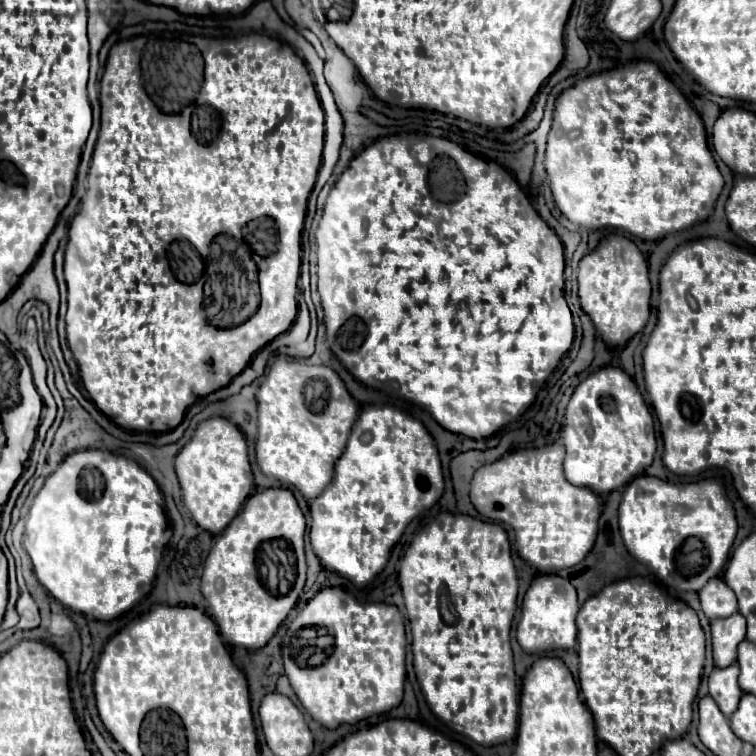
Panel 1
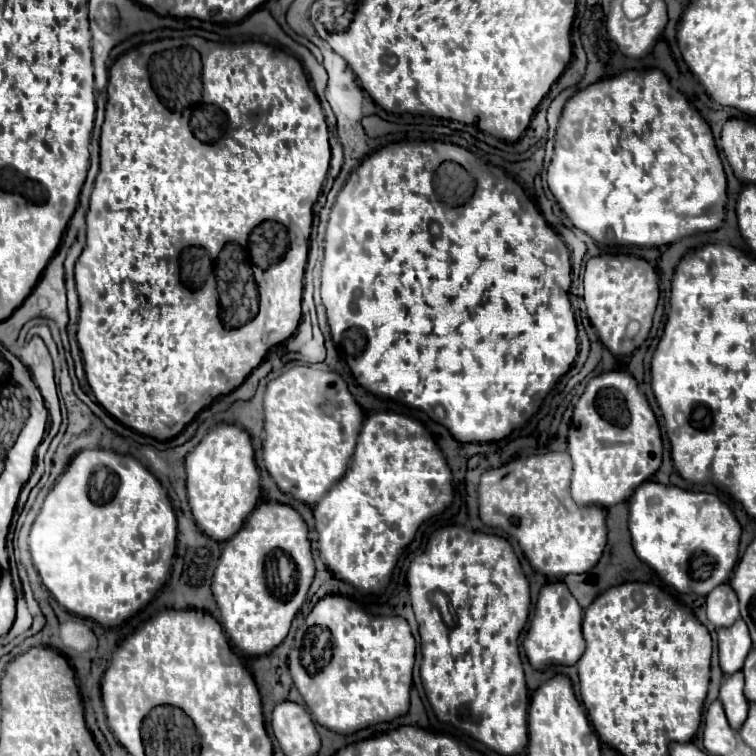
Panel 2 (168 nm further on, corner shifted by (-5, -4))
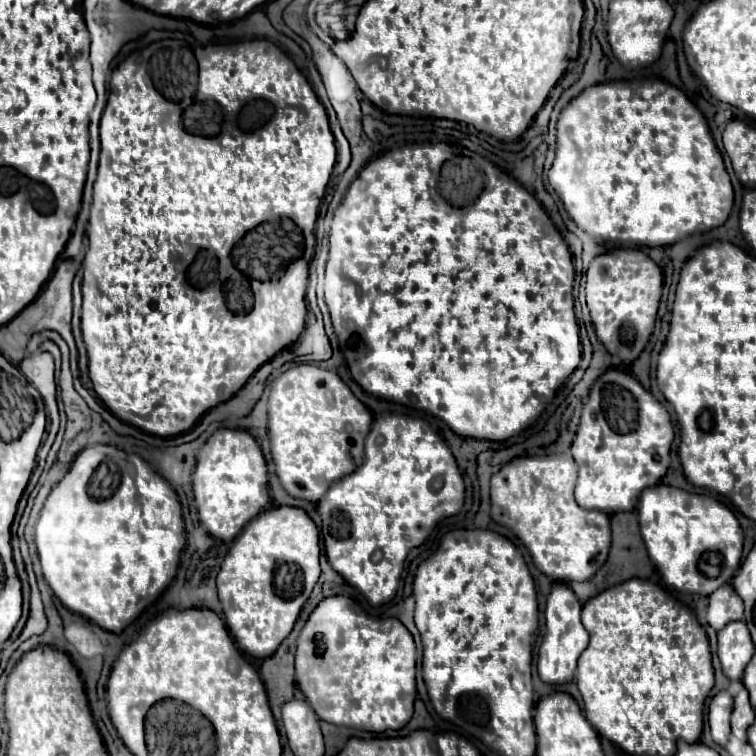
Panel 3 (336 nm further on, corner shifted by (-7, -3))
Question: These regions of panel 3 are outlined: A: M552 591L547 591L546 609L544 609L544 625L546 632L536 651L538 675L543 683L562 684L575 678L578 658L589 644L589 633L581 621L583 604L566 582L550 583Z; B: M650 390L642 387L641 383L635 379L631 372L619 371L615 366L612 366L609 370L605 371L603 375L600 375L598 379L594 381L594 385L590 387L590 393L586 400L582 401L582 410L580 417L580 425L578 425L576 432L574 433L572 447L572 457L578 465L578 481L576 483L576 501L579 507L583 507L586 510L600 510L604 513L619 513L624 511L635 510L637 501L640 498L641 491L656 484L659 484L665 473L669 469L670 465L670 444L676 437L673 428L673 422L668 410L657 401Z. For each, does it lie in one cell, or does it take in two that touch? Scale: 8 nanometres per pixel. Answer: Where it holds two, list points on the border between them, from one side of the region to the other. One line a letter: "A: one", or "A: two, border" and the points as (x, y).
A: one
B: one

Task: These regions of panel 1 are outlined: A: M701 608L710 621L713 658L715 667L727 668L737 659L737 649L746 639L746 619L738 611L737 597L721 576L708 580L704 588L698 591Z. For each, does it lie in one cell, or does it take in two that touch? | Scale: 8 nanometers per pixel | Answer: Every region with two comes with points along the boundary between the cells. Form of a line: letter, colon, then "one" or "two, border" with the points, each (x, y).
A: two, border (738, 611), (724, 617), (716, 617), (709, 620)

